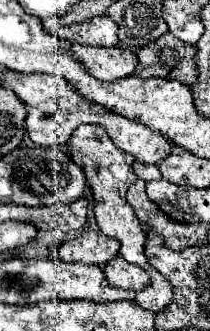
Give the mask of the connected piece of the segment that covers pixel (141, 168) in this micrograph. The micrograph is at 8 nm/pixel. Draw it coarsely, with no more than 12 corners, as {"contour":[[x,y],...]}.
{"contour":[[134,163],[134,173],[144,181],[162,179],[156,165]]}

